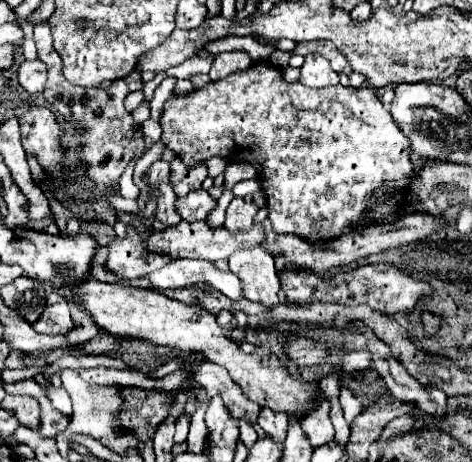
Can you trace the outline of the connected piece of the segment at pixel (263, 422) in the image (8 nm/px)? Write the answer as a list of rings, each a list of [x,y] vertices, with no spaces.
[[[263,407],[259,411],[259,421],[257,423],[263,427],[263,431],[269,437],[273,437],[281,445],[283,439],[285,439],[287,427],[289,427],[289,419],[291,419],[289,413],[279,413],[279,411],[273,411],[273,409]]]

